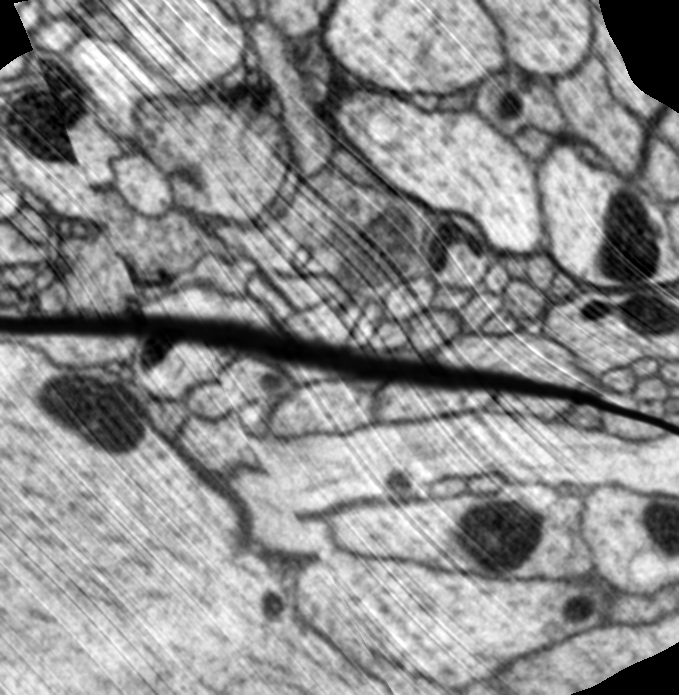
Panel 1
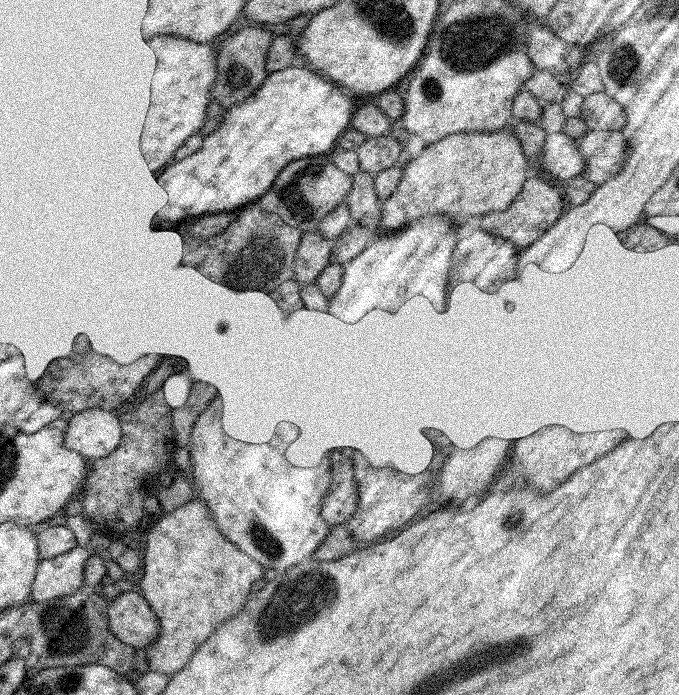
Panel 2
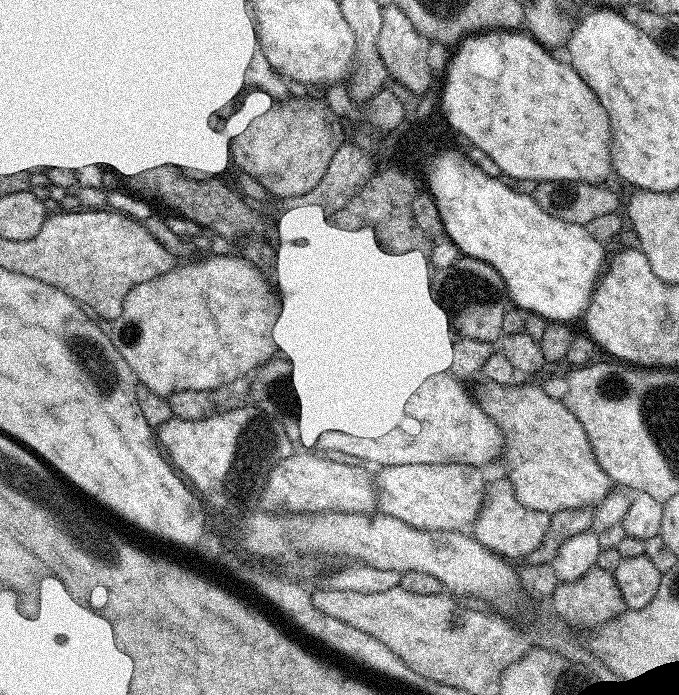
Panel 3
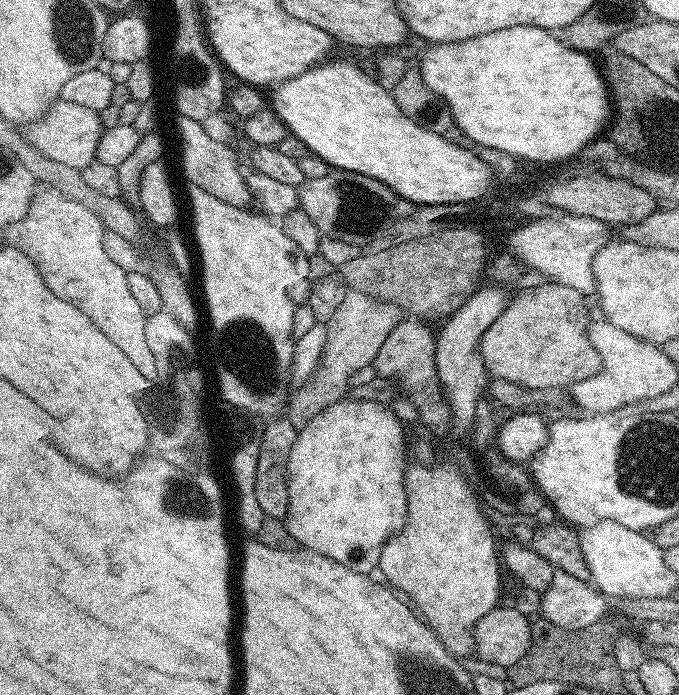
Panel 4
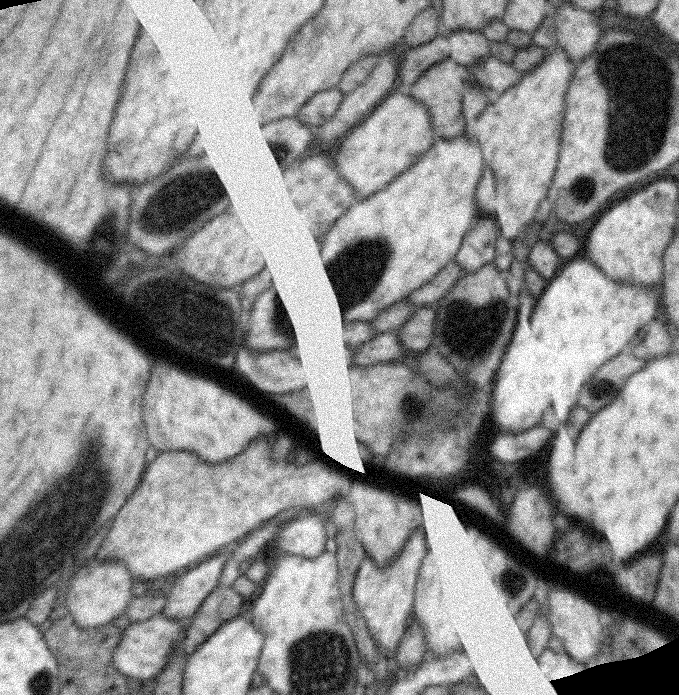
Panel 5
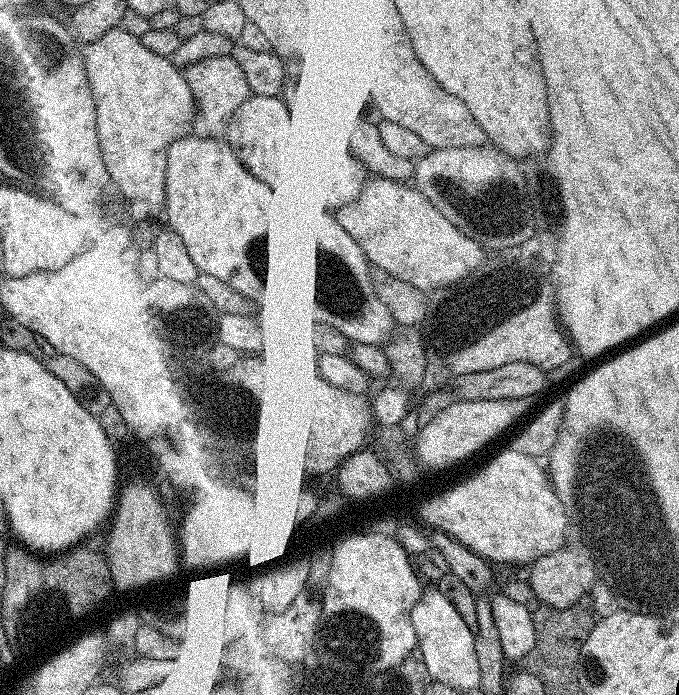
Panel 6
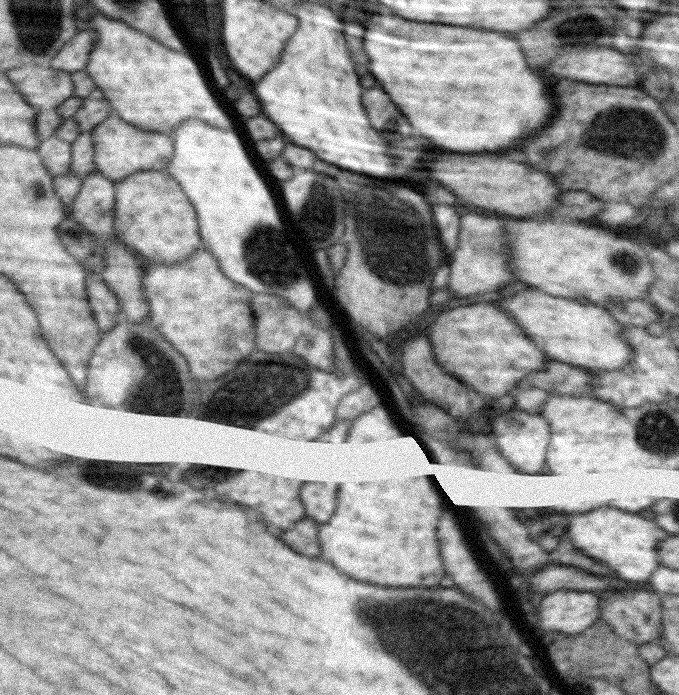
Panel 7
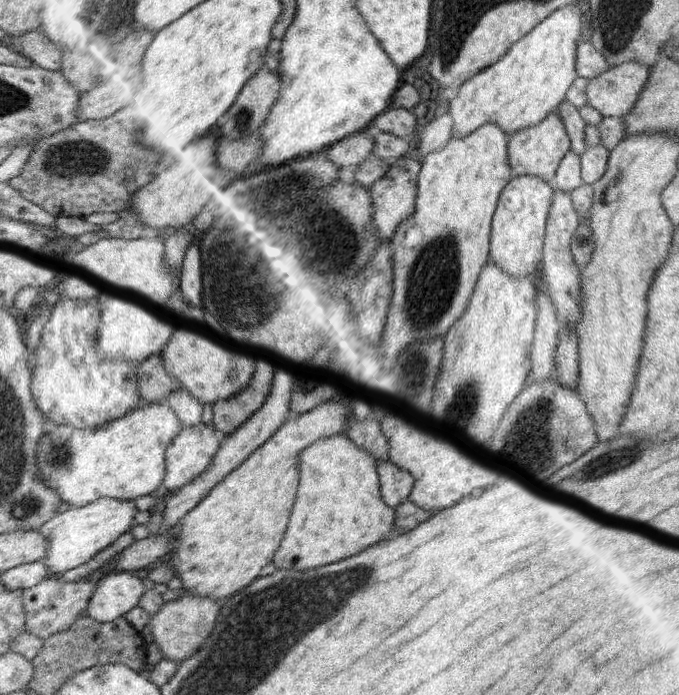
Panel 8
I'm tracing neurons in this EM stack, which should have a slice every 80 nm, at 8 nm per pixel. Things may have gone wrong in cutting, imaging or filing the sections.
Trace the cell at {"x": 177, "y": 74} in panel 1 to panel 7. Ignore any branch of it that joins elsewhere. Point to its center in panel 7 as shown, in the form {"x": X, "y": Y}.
{"x": 571, "y": 260}

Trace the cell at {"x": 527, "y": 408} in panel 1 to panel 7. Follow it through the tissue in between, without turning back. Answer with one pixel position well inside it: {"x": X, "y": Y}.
{"x": 122, "y": 152}

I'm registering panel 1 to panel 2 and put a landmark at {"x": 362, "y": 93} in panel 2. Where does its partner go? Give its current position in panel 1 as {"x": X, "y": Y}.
{"x": 558, "y": 259}

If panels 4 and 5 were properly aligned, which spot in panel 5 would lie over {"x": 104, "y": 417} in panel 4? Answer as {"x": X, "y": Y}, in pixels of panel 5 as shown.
{"x": 146, "y": 150}

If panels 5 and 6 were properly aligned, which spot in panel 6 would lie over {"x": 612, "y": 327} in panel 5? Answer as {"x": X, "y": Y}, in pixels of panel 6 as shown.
{"x": 64, "y": 331}

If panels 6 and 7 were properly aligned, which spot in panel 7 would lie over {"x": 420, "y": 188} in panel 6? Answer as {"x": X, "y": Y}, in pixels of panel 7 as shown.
{"x": 150, "y": 320}

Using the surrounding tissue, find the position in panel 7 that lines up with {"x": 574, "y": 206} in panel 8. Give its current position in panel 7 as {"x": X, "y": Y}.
{"x": 71, "y": 200}

